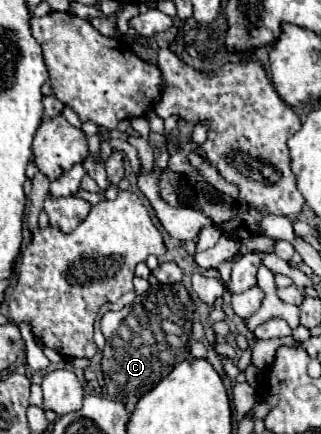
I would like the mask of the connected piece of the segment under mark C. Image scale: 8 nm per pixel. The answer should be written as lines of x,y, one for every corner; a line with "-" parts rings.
152,283
144,295
120,311
108,311
102,317
102,333
106,337
102,373
108,397
122,401
132,413
136,401
164,379
178,363
190,357
192,331
192,299
182,283

